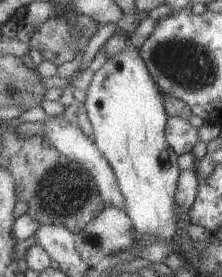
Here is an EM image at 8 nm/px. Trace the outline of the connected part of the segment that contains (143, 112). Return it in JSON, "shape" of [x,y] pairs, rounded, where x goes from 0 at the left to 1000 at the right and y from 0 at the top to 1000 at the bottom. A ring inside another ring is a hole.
{"shape":[[[572,144],[554,181],[505,213],[477,213],[459,242],[419,260],[387,347],[365,372],[383,383],[387,415],[419,473],[419,516],[455,549],[455,560],[500,599],[523,639],[545,704],[559,718],[554,762],[581,783],[595,823],[640,848],[689,848],[707,863],[739,863],[770,903],[784,863],[806,852],[806,830],[788,819],[788,776],[779,708],[793,653],[811,614],[797,606],[788,549],[761,531],[739,491],[748,422],[730,343],[653,231],[635,220],[622,177]]]}

